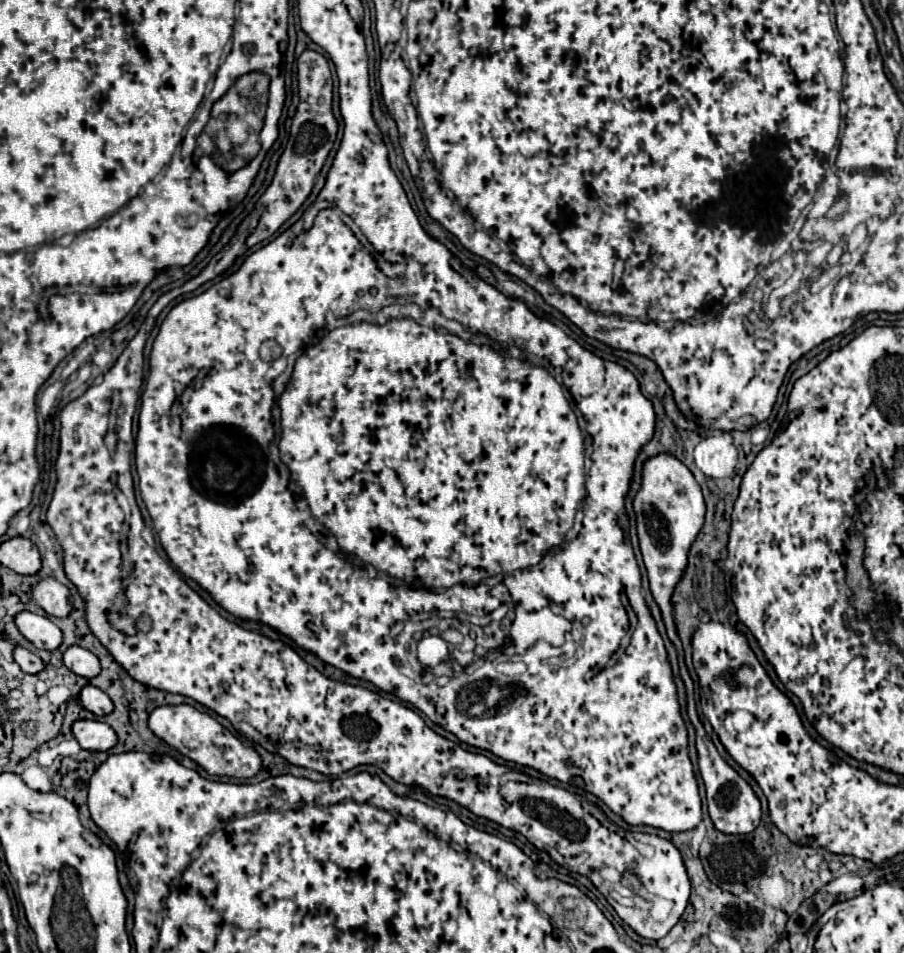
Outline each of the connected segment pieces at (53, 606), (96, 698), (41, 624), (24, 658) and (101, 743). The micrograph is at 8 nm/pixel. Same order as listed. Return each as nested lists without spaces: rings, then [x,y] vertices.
[[[47,577],[33,587],[35,603],[53,617],[67,617],[73,611],[69,595],[69,589],[53,577]]]
[[[87,685],[81,695],[79,695],[79,703],[89,709],[91,713],[95,713],[97,717],[103,717],[103,715],[109,715],[113,711],[113,701],[109,699],[107,693],[103,693],[101,689],[93,687],[93,685]]]
[[[23,611],[15,617],[15,623],[19,631],[23,633],[23,637],[29,639],[37,649],[55,651],[63,641],[61,629],[49,617],[41,617],[41,615]]]
[[[17,647],[15,649],[15,661],[29,675],[37,675],[45,667],[45,663],[35,653],[31,653],[29,649],[23,649],[23,647]]]
[[[75,721],[73,723],[73,733],[75,739],[79,741],[79,745],[87,751],[109,751],[111,747],[115,747],[117,743],[117,735],[115,731],[103,723],[103,721]]]

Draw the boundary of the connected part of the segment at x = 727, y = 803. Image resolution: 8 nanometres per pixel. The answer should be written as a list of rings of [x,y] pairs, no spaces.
[[[691,693],[691,699],[687,703],[687,713],[691,723],[697,729],[697,753],[699,753],[699,771],[701,777],[705,781],[707,787],[707,807],[709,807],[709,815],[713,819],[715,829],[719,829],[721,833],[733,833],[733,835],[745,835],[751,833],[759,821],[761,821],[761,803],[755,795],[755,791],[751,789],[751,785],[733,769],[729,767],[729,763],[719,755],[717,747],[713,745],[713,741],[707,741],[707,731],[697,715],[695,709],[695,697]]]

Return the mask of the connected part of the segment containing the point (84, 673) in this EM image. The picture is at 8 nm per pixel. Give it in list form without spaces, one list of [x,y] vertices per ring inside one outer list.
[[[73,645],[65,651],[63,661],[65,661],[65,667],[71,669],[75,675],[81,675],[81,677],[87,677],[87,679],[93,679],[101,673],[99,659],[91,651],[77,647],[77,645]]]

